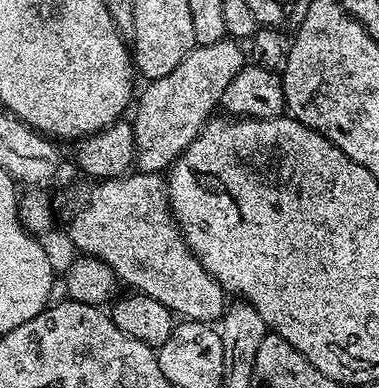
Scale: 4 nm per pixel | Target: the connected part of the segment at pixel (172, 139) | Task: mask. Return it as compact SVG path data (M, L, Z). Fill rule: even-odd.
M226 39L220 41L219 43L207 43L206 45L197 45L194 49L190 51L187 55L187 59L183 59L183 63L179 63L179 67L175 67L175 71L171 71L171 75L163 75L163 79L155 79L154 81L148 82L144 87L145 90L140 90L139 96L135 101L135 110L137 109L137 114L134 117L131 117L131 124L133 126L133 130L135 131L135 151L137 152L137 156L135 158L135 165L138 170L142 173L161 173L162 171L168 170L170 166L172 166L173 162L180 157L181 152L189 146L192 141L200 135L201 129L210 119L214 116L215 110L218 106L220 106L220 96L223 95L223 91L226 90L227 85L231 83L233 78L235 78L236 73L242 69L242 66L246 64L247 57L243 52L241 54L241 49L236 40Z

